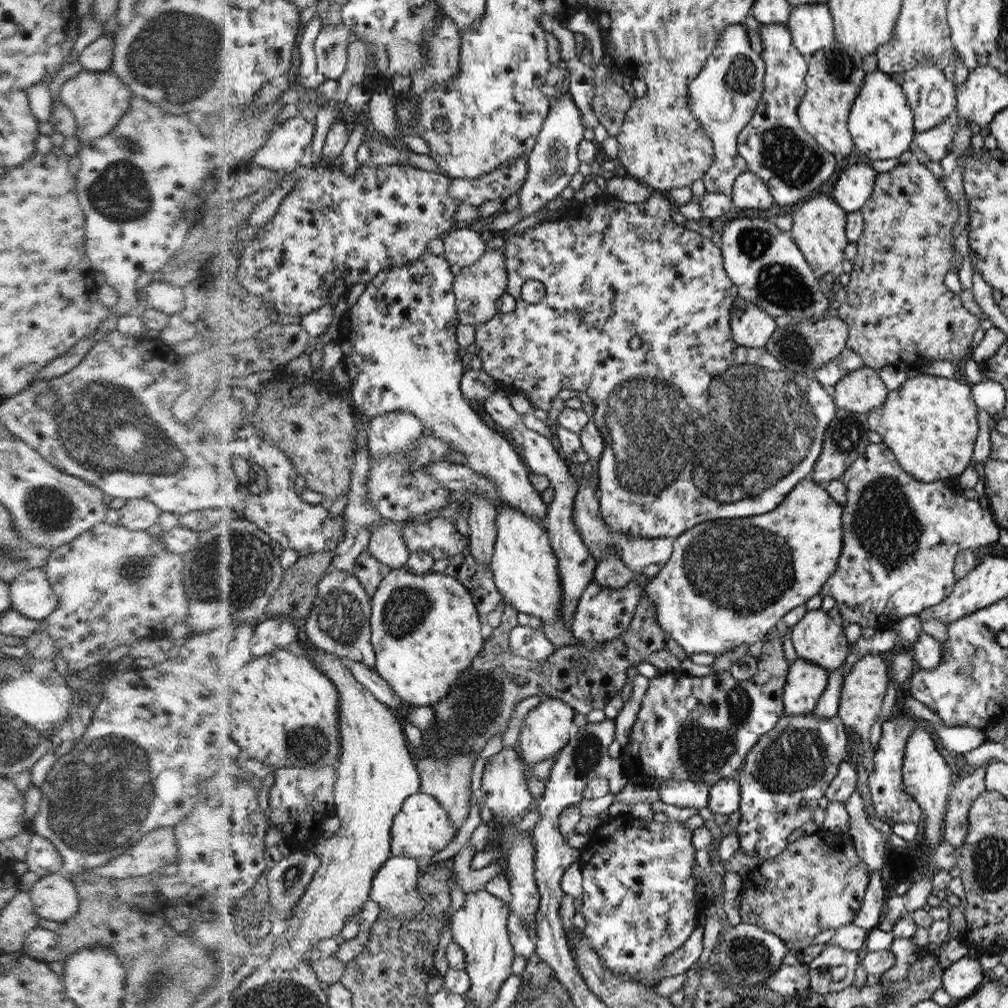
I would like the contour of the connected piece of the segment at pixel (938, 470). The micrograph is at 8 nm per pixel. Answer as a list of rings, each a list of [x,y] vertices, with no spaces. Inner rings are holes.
[[[920,371],[915,377],[908,377],[899,389],[889,392],[882,407],[875,408],[866,415],[871,430],[880,434],[882,443],[892,449],[899,464],[912,477],[924,483],[932,483],[952,479],[952,474],[960,474],[968,466],[968,460],[972,460],[974,440],[978,434],[976,412],[978,408],[972,400],[968,382],[962,384],[958,379],[927,375]]]

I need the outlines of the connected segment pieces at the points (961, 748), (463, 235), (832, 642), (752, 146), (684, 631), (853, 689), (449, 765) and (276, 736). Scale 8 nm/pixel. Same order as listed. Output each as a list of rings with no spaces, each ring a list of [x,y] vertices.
[[[934,725],[934,732],[942,741],[942,748],[961,757],[981,747],[986,742],[985,732],[971,727],[945,727]]]
[[[459,226],[445,239],[447,258],[460,267],[472,266],[482,258],[486,251],[486,243],[482,241],[480,232],[474,232]]]
[[[822,609],[807,611],[792,627],[791,639],[798,658],[822,665],[829,672],[842,667],[850,653],[850,641],[847,639],[844,626],[836,624]]]
[[[762,25],[761,59],[765,64],[763,93],[755,113],[737,136],[739,155],[746,161],[747,170],[756,173],[771,189],[778,206],[793,205],[810,192],[820,188],[836,170],[834,155],[819,145],[799,121],[798,106],[807,92],[808,57],[794,44],[785,25]]]
[[[810,477],[803,479],[794,487],[782,504],[766,514],[746,518],[716,519],[697,524],[683,532],[678,538],[673,539],[673,551],[671,557],[663,564],[662,569],[651,578],[651,582],[643,588],[642,598],[649,598],[655,606],[655,619],[660,628],[667,632],[682,648],[692,654],[716,654],[721,655],[738,648],[741,644],[756,644],[766,637],[766,633],[774,629],[774,624],[793,608],[806,604],[810,598],[816,596],[822,586],[826,586],[827,580],[838,570],[839,559],[843,552],[843,505],[834,497],[820,488],[818,483],[810,482]]]
[[[866,654],[858,660],[851,668],[848,676],[842,684],[841,698],[839,702],[838,717],[849,730],[859,734],[861,738],[869,740],[872,724],[878,721],[878,714],[882,708],[884,694],[890,684],[890,666],[877,654]]]
[[[470,756],[424,758],[418,761],[423,790],[441,801],[448,813],[452,814],[457,828],[466,824],[473,803],[470,782],[474,762],[475,759]]]
[[[297,646],[258,656],[248,657],[234,671],[233,710],[235,728],[232,736],[244,751],[245,761],[256,759],[276,771],[281,768],[339,767],[343,759],[344,740],[340,721],[340,689],[336,682],[311,660],[301,655]]]

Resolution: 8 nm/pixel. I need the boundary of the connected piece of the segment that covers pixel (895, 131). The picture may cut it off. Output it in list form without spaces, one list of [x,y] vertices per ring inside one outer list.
[[[880,71],[868,73],[868,84],[864,84],[864,92],[860,92],[860,100],[856,100],[856,108],[852,111],[852,134],[856,136],[856,148],[863,152],[871,161],[890,160],[898,158],[902,152],[910,150],[915,126],[912,126],[912,111],[909,102],[906,102],[906,93],[898,82],[892,80],[892,75]]]

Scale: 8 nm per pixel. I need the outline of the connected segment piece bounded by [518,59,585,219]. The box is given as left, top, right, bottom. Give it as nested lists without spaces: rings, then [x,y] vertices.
[[[564,59],[557,65],[567,71],[562,83],[561,94],[557,96],[552,105],[552,110],[544,119],[543,128],[539,132],[534,150],[530,151],[527,158],[527,175],[524,184],[519,190],[520,202],[518,212],[522,214],[522,219],[530,217],[551,200],[561,197],[562,190],[570,184],[572,176],[578,172],[580,160],[576,157],[576,151],[580,139],[585,138],[585,127],[582,125],[580,110],[576,107],[572,95],[569,92],[569,72]]]

